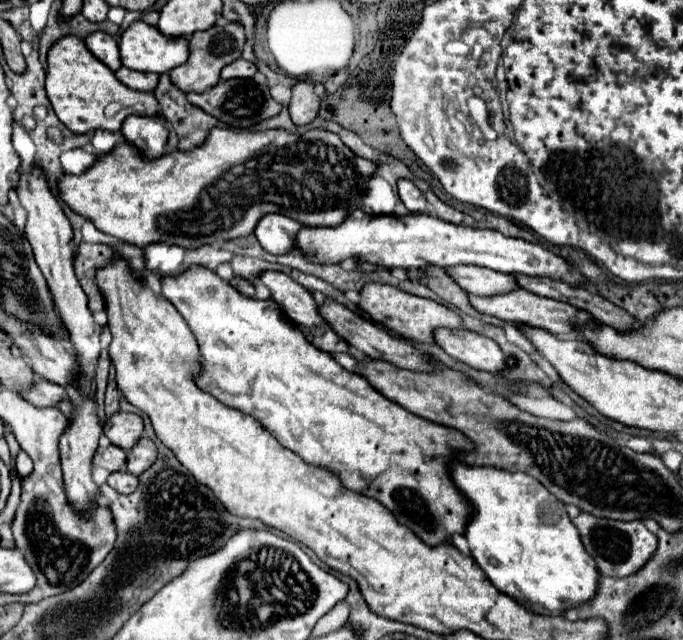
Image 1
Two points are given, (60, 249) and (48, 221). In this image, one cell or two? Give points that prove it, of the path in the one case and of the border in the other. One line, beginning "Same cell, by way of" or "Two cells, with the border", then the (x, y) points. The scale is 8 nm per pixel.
Same cell, by way of (59, 249)

